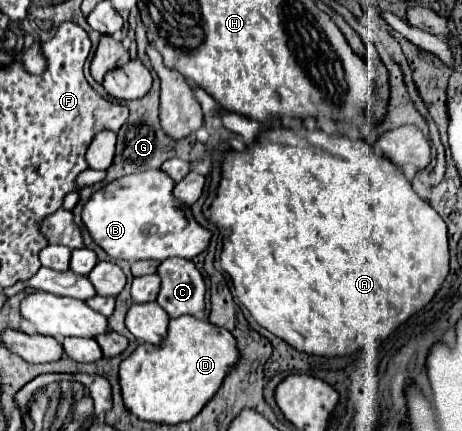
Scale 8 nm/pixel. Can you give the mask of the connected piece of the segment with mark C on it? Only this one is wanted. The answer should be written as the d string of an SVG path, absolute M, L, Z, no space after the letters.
M170 257L160 263L158 275L162 279L158 305L170 315L202 315L204 313L204 279L192 261Z

